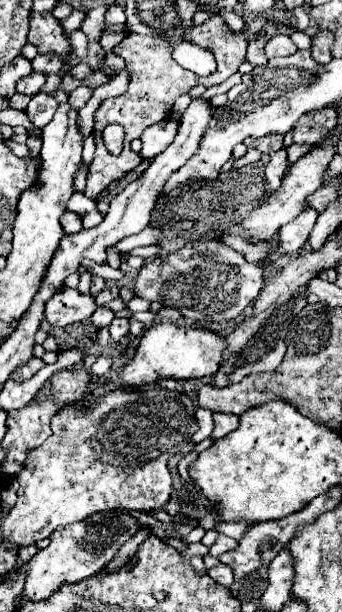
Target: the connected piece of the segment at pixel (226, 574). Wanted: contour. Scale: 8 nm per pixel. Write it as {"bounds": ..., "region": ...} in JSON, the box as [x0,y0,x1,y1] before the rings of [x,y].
{"bounds":[207,564,233,586],"region":[[[217,564],[215,568],[209,568],[207,574],[209,574],[215,582],[219,582],[219,584],[223,584],[223,586],[233,584],[233,570],[227,568],[225,564]]]}

